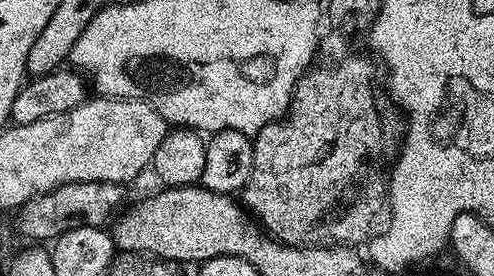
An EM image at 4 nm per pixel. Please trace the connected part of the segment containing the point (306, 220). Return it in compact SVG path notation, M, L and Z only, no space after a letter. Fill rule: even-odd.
M331 31L322 36L317 48L317 62L304 71L303 76L295 83L295 92L291 95L291 107L282 121L276 121L265 125L253 137L255 148L253 149L253 173L249 173L249 181L243 186L241 202L248 212L257 220L260 228L266 231L272 239L278 239L280 243L288 243L291 247L304 245L359 245L366 244L375 238L384 226L389 215L387 202L387 184L389 172L401 151L401 140L405 134L405 119L395 100L385 90L384 80L381 78L381 67L374 58L366 59L358 55L347 44L347 39L337 32Z

